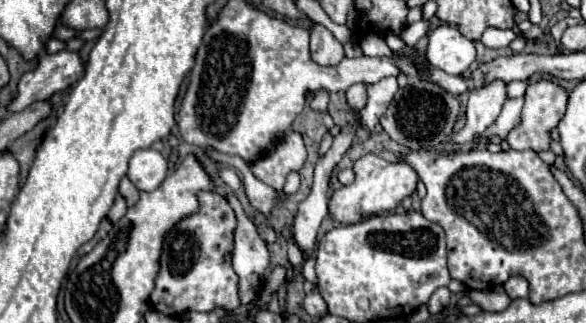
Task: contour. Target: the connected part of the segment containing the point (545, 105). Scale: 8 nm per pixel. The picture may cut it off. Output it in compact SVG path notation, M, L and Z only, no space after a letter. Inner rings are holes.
M546 78L530 82L528 88L526 88L526 94L524 94L522 122L506 136L510 148L514 148L514 150L534 150L534 152L550 150L550 144L552 144L550 132L562 120L562 116L566 112L566 102L568 102L568 92L558 82L546 80Z

